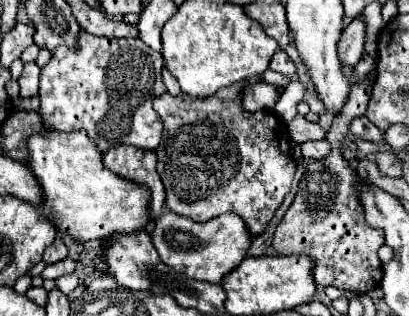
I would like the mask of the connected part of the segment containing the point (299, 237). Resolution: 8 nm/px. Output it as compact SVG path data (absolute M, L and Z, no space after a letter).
M362 79L352 85L350 99L342 113L334 119L326 139L332 145L332 153L322 161L310 161L306 173L302 175L298 193L284 219L276 227L272 247L280 255L310 255L316 261L314 281L322 287L334 285L338 289L348 289L356 293L366 293L380 285L382 263L378 259L378 249L384 245L382 229L374 229L364 221L364 211L356 195L356 171L342 159L340 141L348 133L352 119L366 113L370 101L372 79Z

